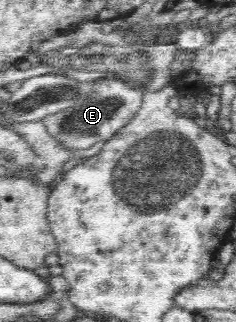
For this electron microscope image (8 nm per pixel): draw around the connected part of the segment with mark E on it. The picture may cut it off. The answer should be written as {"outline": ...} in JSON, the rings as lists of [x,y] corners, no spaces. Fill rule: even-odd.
{"outline":[[[107,77],[95,81],[93,91],[81,94],[74,104],[59,113],[47,115],[42,122],[50,136],[67,149],[89,149],[99,141],[106,142],[125,127],[142,104],[145,87],[135,86],[121,78]]]}

